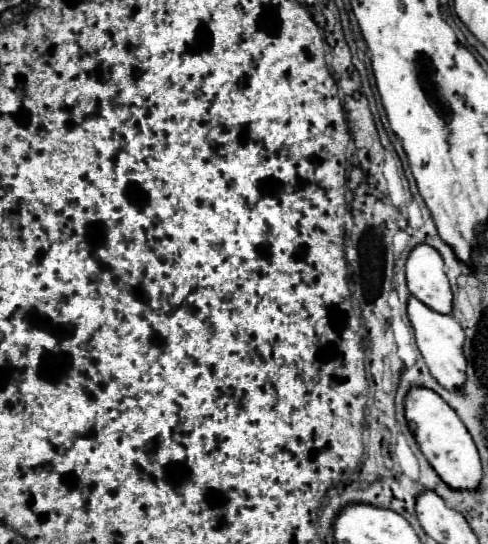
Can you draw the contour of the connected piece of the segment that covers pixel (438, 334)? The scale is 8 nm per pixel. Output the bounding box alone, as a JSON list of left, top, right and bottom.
[407,296,465,390]

